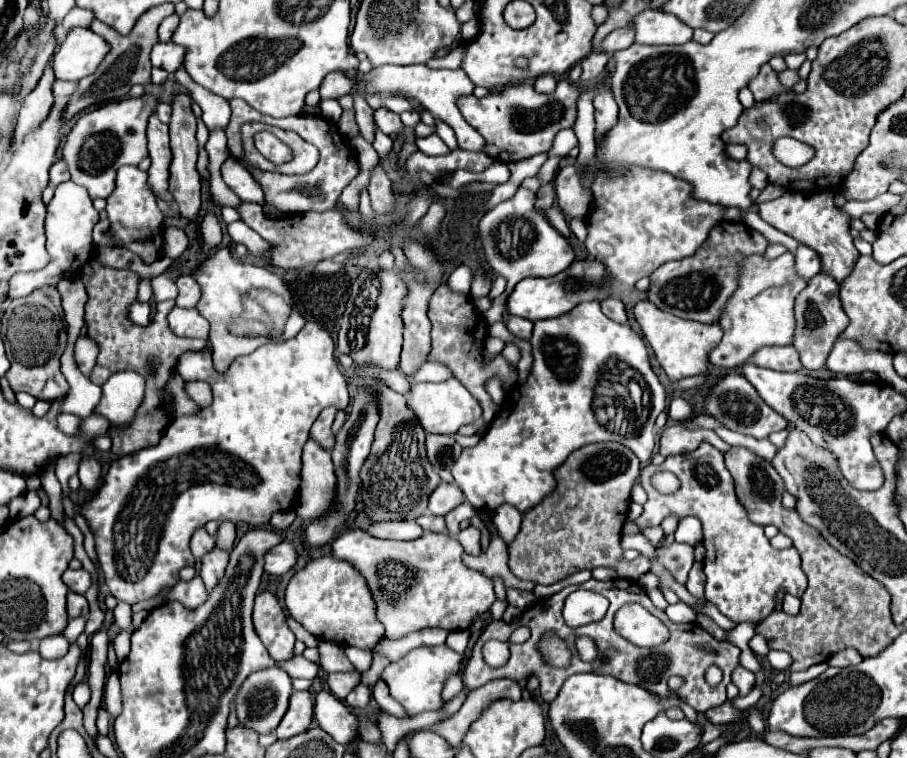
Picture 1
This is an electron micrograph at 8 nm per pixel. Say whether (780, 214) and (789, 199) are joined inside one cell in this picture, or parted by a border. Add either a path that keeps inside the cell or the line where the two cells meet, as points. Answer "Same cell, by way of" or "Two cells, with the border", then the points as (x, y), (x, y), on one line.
Same cell, by way of (779, 212)

